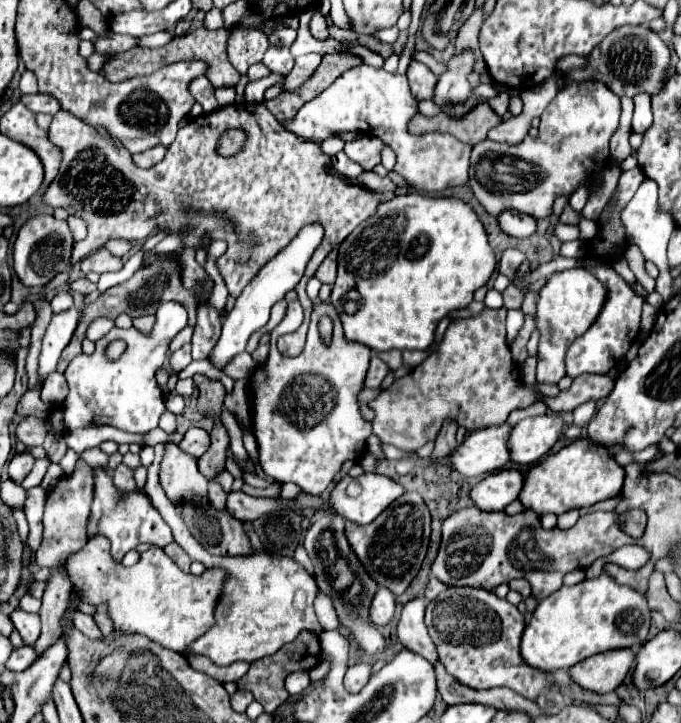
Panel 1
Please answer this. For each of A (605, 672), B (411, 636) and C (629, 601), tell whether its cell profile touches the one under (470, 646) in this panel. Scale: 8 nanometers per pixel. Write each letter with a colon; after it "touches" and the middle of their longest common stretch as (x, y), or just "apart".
A: touches (569, 676)
B: touches (428, 633)
C: touches (527, 662)

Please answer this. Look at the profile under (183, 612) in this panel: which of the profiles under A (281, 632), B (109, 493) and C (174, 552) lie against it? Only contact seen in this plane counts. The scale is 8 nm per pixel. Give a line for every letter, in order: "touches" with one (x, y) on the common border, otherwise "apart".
A: touches (214, 606)
B: touches (110, 545)
C: touches (173, 561)

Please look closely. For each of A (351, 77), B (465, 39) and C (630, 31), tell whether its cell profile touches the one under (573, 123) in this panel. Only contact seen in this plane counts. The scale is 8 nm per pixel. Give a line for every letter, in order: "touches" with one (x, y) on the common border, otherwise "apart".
A: touches (469, 166)
B: apart
C: touches (598, 81)

